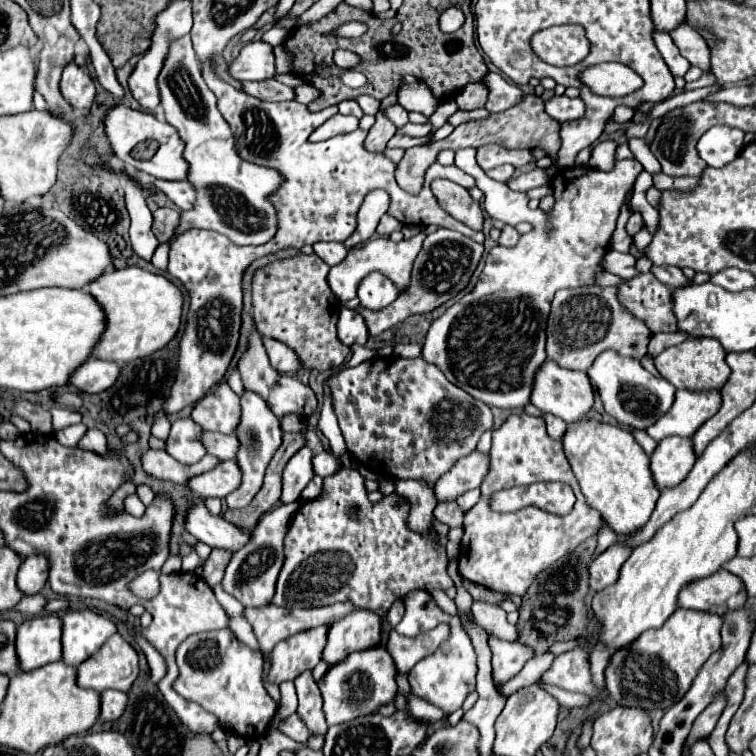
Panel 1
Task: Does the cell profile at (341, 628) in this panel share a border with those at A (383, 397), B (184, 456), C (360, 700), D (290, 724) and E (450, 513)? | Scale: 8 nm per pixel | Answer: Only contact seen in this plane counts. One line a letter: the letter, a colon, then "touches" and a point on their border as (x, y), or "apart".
A: apart
B: apart
C: touches (353, 651)
D: apart
E: apart

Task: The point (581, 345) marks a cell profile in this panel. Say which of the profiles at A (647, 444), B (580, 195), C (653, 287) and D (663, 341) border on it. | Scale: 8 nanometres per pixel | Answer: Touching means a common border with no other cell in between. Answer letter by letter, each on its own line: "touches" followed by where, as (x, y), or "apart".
A: apart
B: touches (550, 312)
C: touches (632, 312)
D: touches (648, 344)

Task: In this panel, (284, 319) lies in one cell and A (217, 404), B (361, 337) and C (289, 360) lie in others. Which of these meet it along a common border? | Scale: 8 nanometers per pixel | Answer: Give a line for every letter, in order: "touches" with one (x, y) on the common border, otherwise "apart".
A: apart
B: touches (337, 331)
C: touches (286, 345)

